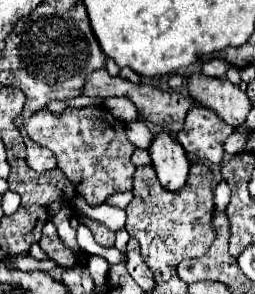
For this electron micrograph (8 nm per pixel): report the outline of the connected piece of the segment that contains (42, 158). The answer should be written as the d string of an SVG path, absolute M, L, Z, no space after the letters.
M22 131L22 137L24 137L26 149L28 149L26 161L28 161L28 165L30 165L36 173L46 173L46 171L50 171L50 169L56 167L56 157L54 157L54 153L52 153L50 149L46 149L46 147L34 143L34 141L26 135L26 131Z

